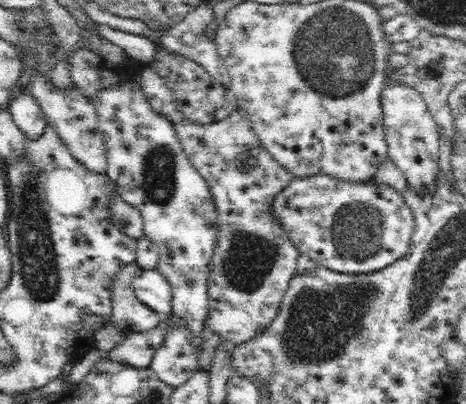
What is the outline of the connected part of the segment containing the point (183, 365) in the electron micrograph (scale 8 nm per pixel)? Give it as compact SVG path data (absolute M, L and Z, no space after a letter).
M175 317L172 322L172 327L166 330L161 346L155 351L149 368L161 379L161 382L177 388L181 386L195 371L198 370L199 358L195 345L189 339L189 327L186 322Z

